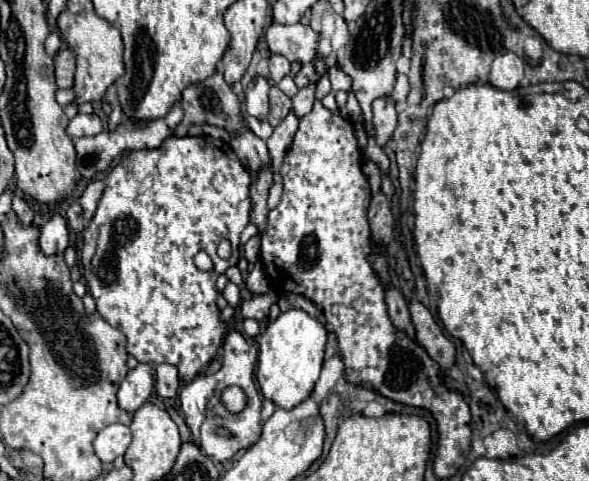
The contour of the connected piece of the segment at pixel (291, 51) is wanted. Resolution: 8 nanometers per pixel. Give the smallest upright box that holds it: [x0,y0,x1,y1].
[265,22,319,64]

